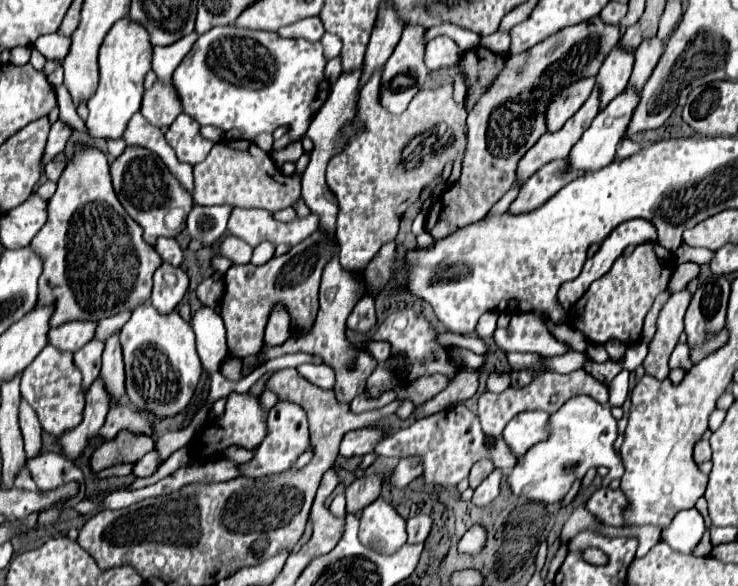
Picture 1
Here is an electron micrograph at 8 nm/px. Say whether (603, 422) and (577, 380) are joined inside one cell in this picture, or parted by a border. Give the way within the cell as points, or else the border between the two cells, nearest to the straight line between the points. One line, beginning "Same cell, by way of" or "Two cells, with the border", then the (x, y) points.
Two cells, with the border (550, 415), (557, 412), (569, 398), (581, 394), (591, 396), (591, 398), (595, 398), (595, 400), (598, 400), (605, 406), (609, 405)

